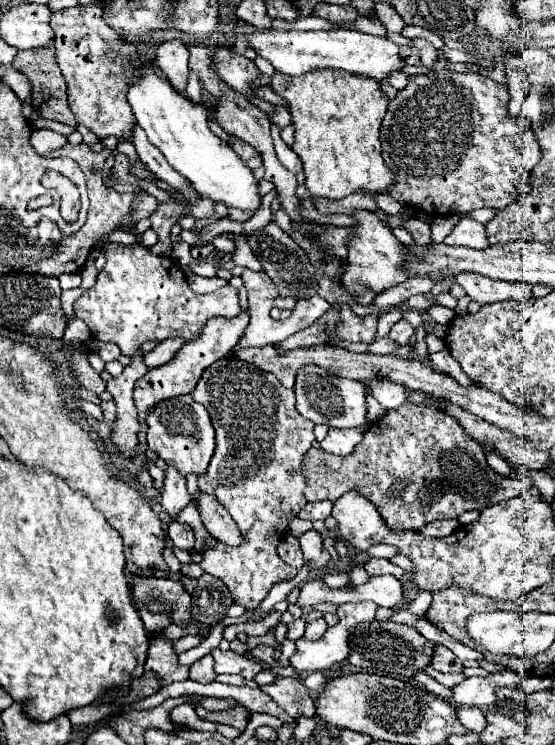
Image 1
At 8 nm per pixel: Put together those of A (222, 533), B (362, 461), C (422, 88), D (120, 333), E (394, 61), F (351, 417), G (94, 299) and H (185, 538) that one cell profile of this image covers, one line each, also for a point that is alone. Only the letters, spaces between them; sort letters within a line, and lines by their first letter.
A
B
C
D G
E
F
H

